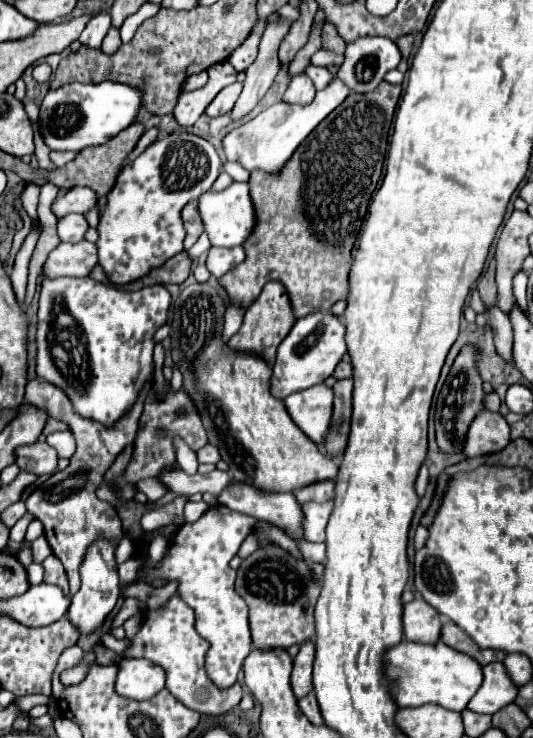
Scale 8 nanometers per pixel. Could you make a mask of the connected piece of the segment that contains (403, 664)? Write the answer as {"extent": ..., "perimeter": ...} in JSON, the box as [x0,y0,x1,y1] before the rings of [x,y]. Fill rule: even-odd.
{"extent":[386,639,484,711],"perimeter":[[[404,639],[386,655],[388,675],[394,681],[392,695],[400,707],[420,707],[426,703],[436,703],[450,711],[464,711],[484,679],[482,665],[476,663],[476,659],[448,647],[442,641],[434,645],[424,645]]]}

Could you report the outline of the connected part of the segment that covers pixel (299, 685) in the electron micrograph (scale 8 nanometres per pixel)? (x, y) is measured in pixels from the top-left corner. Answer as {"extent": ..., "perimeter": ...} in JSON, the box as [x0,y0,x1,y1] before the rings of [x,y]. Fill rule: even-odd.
{"extent":[292,643,316,699],"perimeter":[[[312,643],[300,645],[300,653],[294,657],[294,669],[292,669],[292,689],[298,699],[312,693],[312,665],[314,665],[316,649]]]}

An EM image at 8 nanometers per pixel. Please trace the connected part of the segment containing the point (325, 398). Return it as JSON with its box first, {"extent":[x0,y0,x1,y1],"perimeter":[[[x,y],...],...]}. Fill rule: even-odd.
{"extent":[284,385,332,443],"perimeter":[[[326,385],[310,387],[308,391],[296,391],[284,399],[292,421],[314,441],[320,443],[328,431],[332,417],[332,389]]]}

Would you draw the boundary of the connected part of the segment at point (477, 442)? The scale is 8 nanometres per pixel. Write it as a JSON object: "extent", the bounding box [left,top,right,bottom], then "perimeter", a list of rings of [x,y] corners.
{"extent":[462,409,510,457],"perimeter":[[[482,409],[468,427],[462,453],[466,457],[494,453],[504,449],[508,441],[510,441],[510,425],[506,423],[506,419],[500,413]]]}

